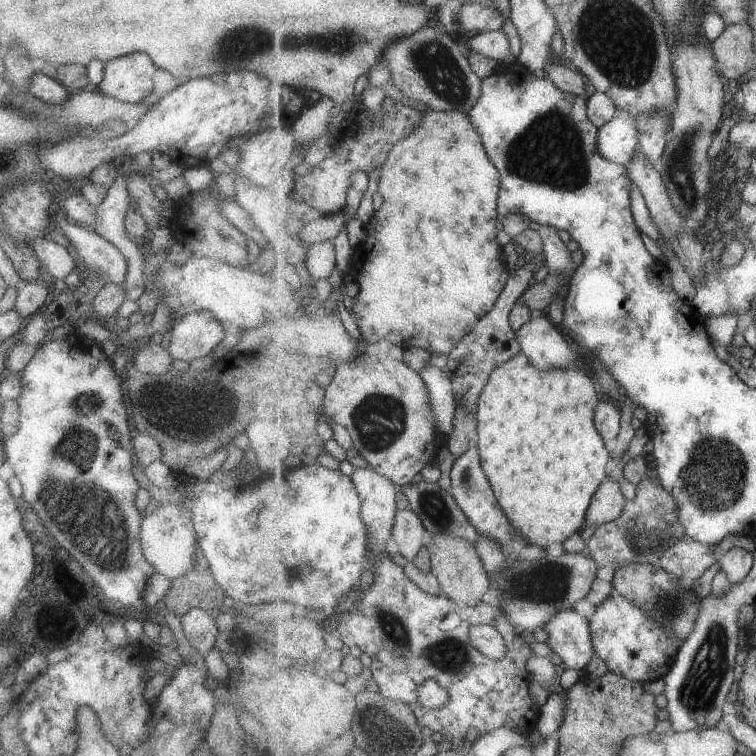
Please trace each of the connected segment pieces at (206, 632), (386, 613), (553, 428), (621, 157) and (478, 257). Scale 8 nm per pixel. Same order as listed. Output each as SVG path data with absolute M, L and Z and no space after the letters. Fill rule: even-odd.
M191 609L182 616L183 634L188 643L200 655L206 655L216 642L219 629L216 622L208 611L203 609Z
M388 555L381 557L370 590L360 598L357 591L351 593L335 612L342 615L339 635L343 642L350 648L360 647L374 658L372 672L380 692L416 708L421 726L428 727L433 733L442 733L453 744L453 751L460 751L472 728L481 736L502 728L522 735L536 733L539 713L530 694L533 675L529 668L534 650L524 642L521 631L510 622L505 611L483 602L462 605L449 597L432 596L412 582L406 570L394 564ZM488 624L499 628L509 647L509 654L503 660L486 657L473 644L472 628ZM384 650L404 656L409 665L407 670L396 671L381 662L377 655ZM431 679L450 690L452 696L450 704L441 712L425 712L417 707L419 689Z
M522 352L519 356L513 357L507 364L500 366L492 374L490 383L486 386L476 407L480 435L479 448L484 469L490 476L497 502L503 507L510 523L515 527L515 532L518 535L523 535L529 541L530 546L546 550L552 544L556 544L556 542L565 544L570 538L581 533L587 526L589 509L593 505L594 498L597 497L598 490L608 480L610 474L609 463L612 461L612 445L608 444L601 431L597 428L596 408L600 402L600 399L598 400L598 392L595 378L590 376L588 372L580 371L577 367L542 371L533 366L532 360L528 359L528 356Z
M620 113L620 116L601 129L600 149L611 162L628 166L637 156L641 140L639 116Z
M428 109L423 112L425 120L417 127L417 130L399 141L380 169L382 175L379 182L378 192L384 197L385 203L376 212L375 216L366 225L366 241L355 246L354 265L362 270L352 270L352 274L358 276L361 290L354 298L355 308L352 315L356 317L359 328L362 332L362 339L368 345L376 345L381 341L388 340L397 346L402 346L405 350L411 347L418 347L431 354L450 355L464 340L471 334L477 325L490 312L497 308L499 299L507 290L509 281L512 279L510 266L502 261L503 250L500 240L498 240L498 224L500 224L501 214L499 213L499 199L501 196L502 174L498 170L497 164L490 158L490 154L483 142L483 136L478 133L472 123L470 115L464 115L461 111L434 111Z

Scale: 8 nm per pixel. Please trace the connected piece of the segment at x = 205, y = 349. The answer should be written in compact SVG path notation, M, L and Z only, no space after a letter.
M205 311L188 314L174 323L168 352L173 360L189 364L209 355L227 336L226 330Z

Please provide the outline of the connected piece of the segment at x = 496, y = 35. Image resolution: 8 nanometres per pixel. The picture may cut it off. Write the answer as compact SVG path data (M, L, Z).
M506 30L487 31L469 40L469 49L495 59L500 65L517 62L512 55L512 38Z

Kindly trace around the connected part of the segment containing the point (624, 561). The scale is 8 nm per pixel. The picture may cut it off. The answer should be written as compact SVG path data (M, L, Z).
M647 476L639 485L637 500L629 501L617 520L599 527L596 535L588 542L588 554L597 561L599 568L613 566L620 569L635 563L656 564L668 548L687 538L677 500L658 478Z

